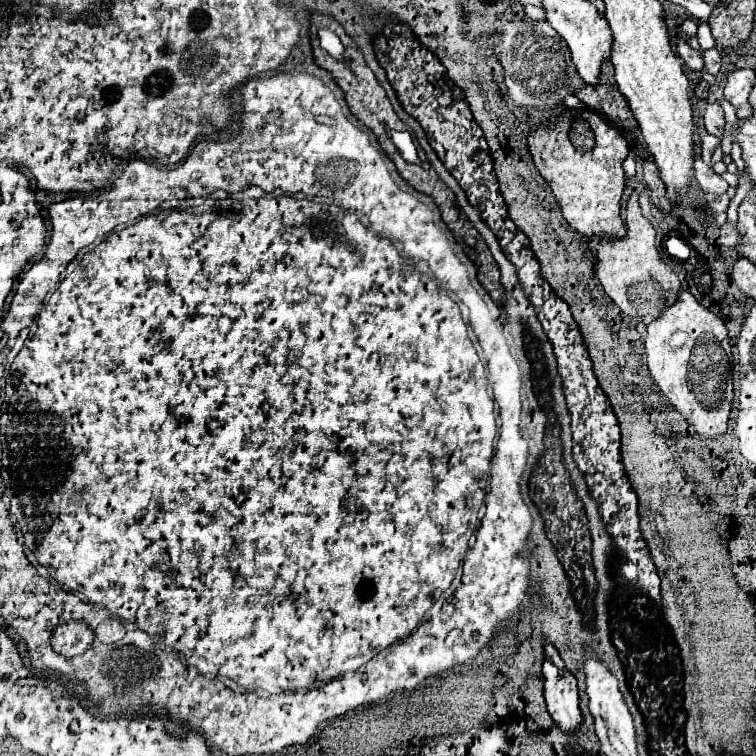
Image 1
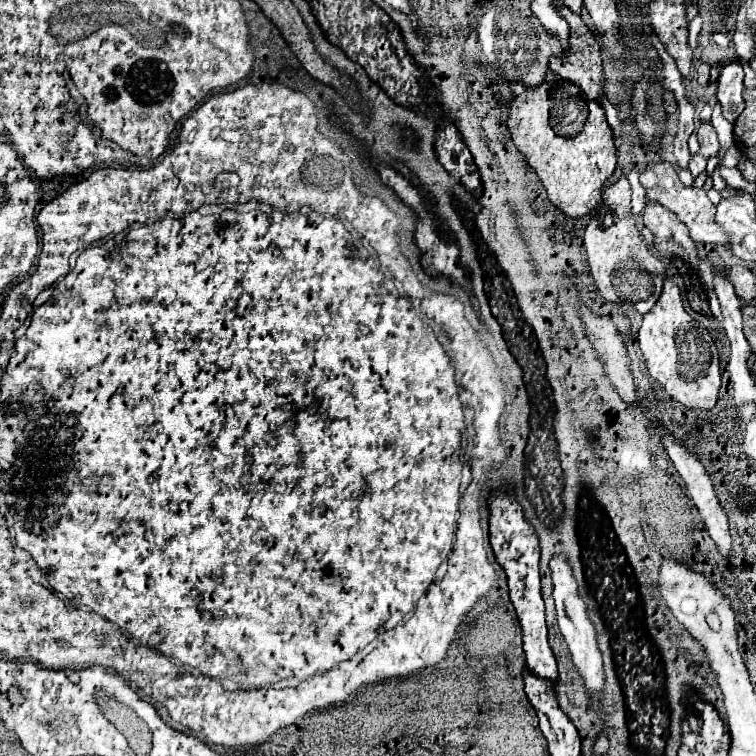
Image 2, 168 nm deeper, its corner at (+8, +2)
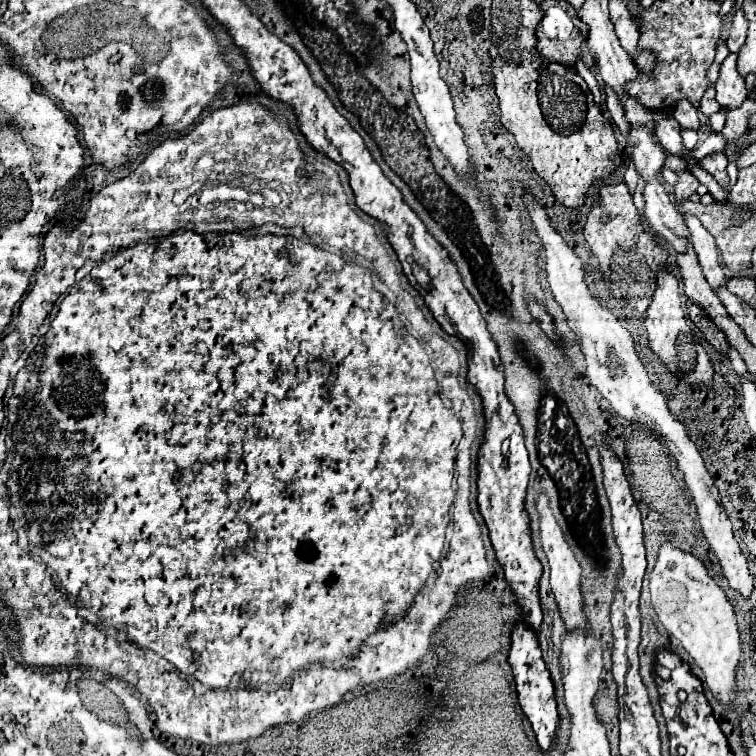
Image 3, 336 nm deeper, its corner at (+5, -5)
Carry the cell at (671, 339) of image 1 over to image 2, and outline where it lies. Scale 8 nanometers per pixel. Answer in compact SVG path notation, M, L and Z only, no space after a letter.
M664 281L664 291L658 303L644 315L638 343L650 377L680 405L692 411L710 411L716 405L720 391L720 355L716 343L712 335L686 313L680 289L672 281Z

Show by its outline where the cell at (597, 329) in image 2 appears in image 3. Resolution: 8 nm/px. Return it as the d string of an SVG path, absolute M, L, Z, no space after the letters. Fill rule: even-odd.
M527 186L523 188L521 198L525 200L525 208L531 214L537 236L545 248L545 260L547 260L545 272L547 272L547 282L551 286L553 298L563 308L571 330L577 332L577 336L585 336L587 378L593 378L593 384L599 386L605 400L611 400L611 406L619 416L623 416L627 420L639 420L641 424L653 428L655 432L659 432L663 436L663 442L669 448L671 456L677 460L687 486L691 486L691 494L693 494L693 500L697 502L697 510L699 510L699 522L703 524L703 532L709 538L709 544L713 544L713 548L715 548L713 552L717 554L717 558L721 562L723 576L727 578L727 582L733 590L737 590L743 598L749 598L749 594L753 592L753 578L749 574L747 560L741 558L743 556L741 552L731 552L731 546L737 548L737 542L735 542L733 530L731 530L731 522L727 518L727 512L723 510L723 504L721 504L719 492L713 484L713 478L707 472L703 458L699 456L695 444L689 440L685 426L671 416L665 396L651 384L647 370L635 352L633 338L631 338L629 330L623 328L621 322L605 306L601 306L595 300L595 296L591 294L589 286L585 284L585 272L583 272L581 258L557 234L557 230L549 222L545 208L535 200L533 192ZM721 518L723 518L723 522L721 522ZM725 536L727 536L727 540L725 540Z

